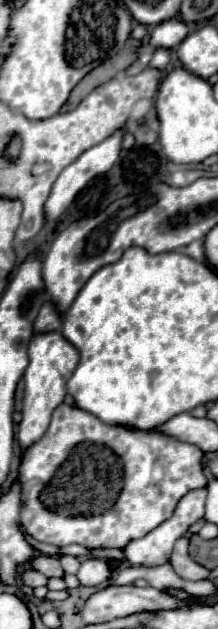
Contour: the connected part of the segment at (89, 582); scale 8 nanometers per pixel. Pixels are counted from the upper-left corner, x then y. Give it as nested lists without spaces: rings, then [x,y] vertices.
[[[89,558],[89,560],[81,562],[81,568],[77,572],[77,578],[81,580],[83,586],[99,586],[99,584],[107,582],[109,576],[111,576],[111,570],[109,570],[107,562],[101,558]]]

